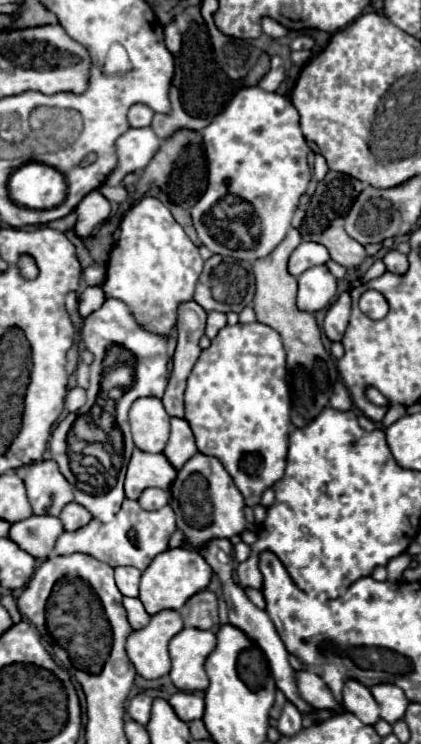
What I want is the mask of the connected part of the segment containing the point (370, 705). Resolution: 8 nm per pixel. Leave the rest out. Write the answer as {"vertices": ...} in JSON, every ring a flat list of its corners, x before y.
{"vertices":[[349,679,343,687,343,707,349,713,355,713,365,725,375,725,379,721,379,707,371,691,355,679]]}

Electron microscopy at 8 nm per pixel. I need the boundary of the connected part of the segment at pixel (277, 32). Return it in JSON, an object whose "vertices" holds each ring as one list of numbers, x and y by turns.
{"vertices":[[263,17,263,19,261,19,261,27,263,27,263,31,265,31,269,37,283,37,283,35,287,33,287,29,285,29,283,25,279,25,277,21,273,21,273,19,269,19,269,17]]}

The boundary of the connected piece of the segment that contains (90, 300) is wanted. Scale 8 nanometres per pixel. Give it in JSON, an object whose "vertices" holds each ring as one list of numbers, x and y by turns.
{"vertices":[[99,285,95,287,85,287,79,295,79,313,81,317,91,315,95,309,99,309,105,303,105,293]]}

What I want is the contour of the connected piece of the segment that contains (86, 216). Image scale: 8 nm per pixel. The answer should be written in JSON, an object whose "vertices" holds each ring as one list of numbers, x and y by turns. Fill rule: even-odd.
{"vertices":[[95,189,95,191,87,193,87,197,83,197,83,201,77,205,75,213,77,213,75,235,87,237,87,235,91,235,95,225,103,223,109,217,111,203,107,201,107,197,103,197,103,193,99,189]]}

